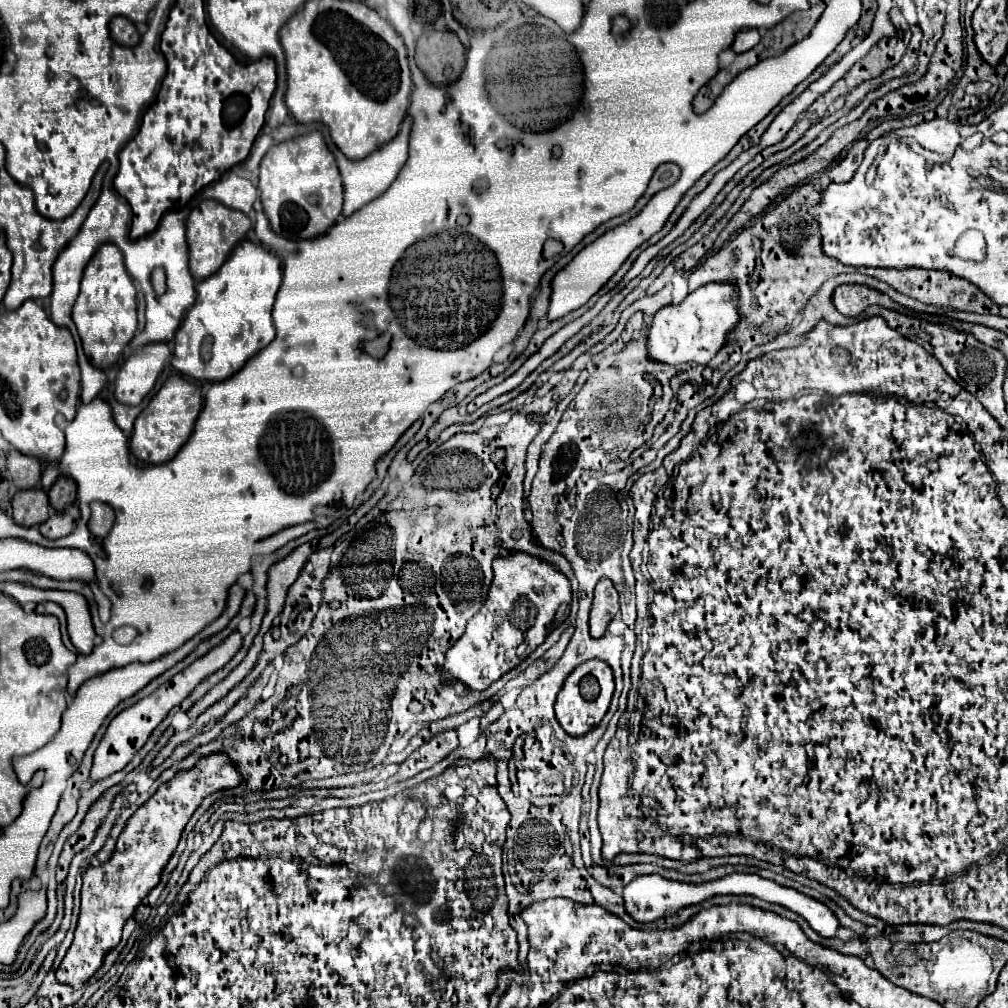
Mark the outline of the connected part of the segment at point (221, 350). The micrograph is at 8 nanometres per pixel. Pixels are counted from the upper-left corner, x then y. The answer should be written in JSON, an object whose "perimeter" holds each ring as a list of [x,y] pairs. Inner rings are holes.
{"perimeter":[[[250,240],[240,242],[228,256],[222,268],[210,278],[198,282],[196,302],[186,312],[182,326],[176,332],[172,366],[192,380],[222,382],[236,374],[256,352],[266,348],[274,336],[272,304],[282,280],[282,266],[266,246]],[[212,338],[212,356],[204,360],[200,354],[202,342]]]}

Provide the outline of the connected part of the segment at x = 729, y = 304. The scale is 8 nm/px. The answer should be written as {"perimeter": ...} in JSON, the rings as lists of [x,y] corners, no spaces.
{"perimeter":[[[730,280],[710,282],[690,292],[682,302],[668,304],[654,314],[648,326],[648,358],[662,364],[708,364],[728,342],[728,334],[742,320],[738,310],[738,288]]]}

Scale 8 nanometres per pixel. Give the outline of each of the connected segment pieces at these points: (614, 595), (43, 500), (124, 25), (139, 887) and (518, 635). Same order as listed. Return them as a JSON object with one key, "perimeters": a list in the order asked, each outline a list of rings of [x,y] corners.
{"perimeters":[[[[600,580],[594,590],[594,602],[590,610],[590,632],[592,638],[604,636],[610,620],[618,614],[618,592],[610,580]]],[[[42,488],[20,490],[12,500],[12,518],[20,526],[40,526],[48,520],[50,504]]],[[[114,18],[110,22],[110,36],[122,46],[136,46],[140,42],[140,34],[134,22],[130,22],[128,18]]],[[[214,754],[202,758],[192,770],[178,772],[168,784],[162,784],[158,792],[136,810],[128,820],[124,832],[118,838],[116,852],[100,868],[90,868],[82,884],[82,906],[74,934],[74,942],[66,952],[56,976],[60,982],[80,988],[102,966],[102,960],[110,948],[120,942],[126,920],[134,914],[138,904],[160,882],[160,874],[172,858],[182,830],[200,806],[200,802],[218,790],[236,788],[242,776],[230,764],[228,756]]],[[[516,552],[506,558],[496,558],[492,570],[494,580],[484,606],[468,622],[464,636],[446,652],[442,668],[442,680],[458,680],[478,692],[486,690],[492,680],[500,680],[520,664],[520,660],[516,660],[516,648],[522,642],[528,642],[528,654],[532,654],[554,626],[560,626],[568,618],[572,602],[566,576],[540,558]]]]}

